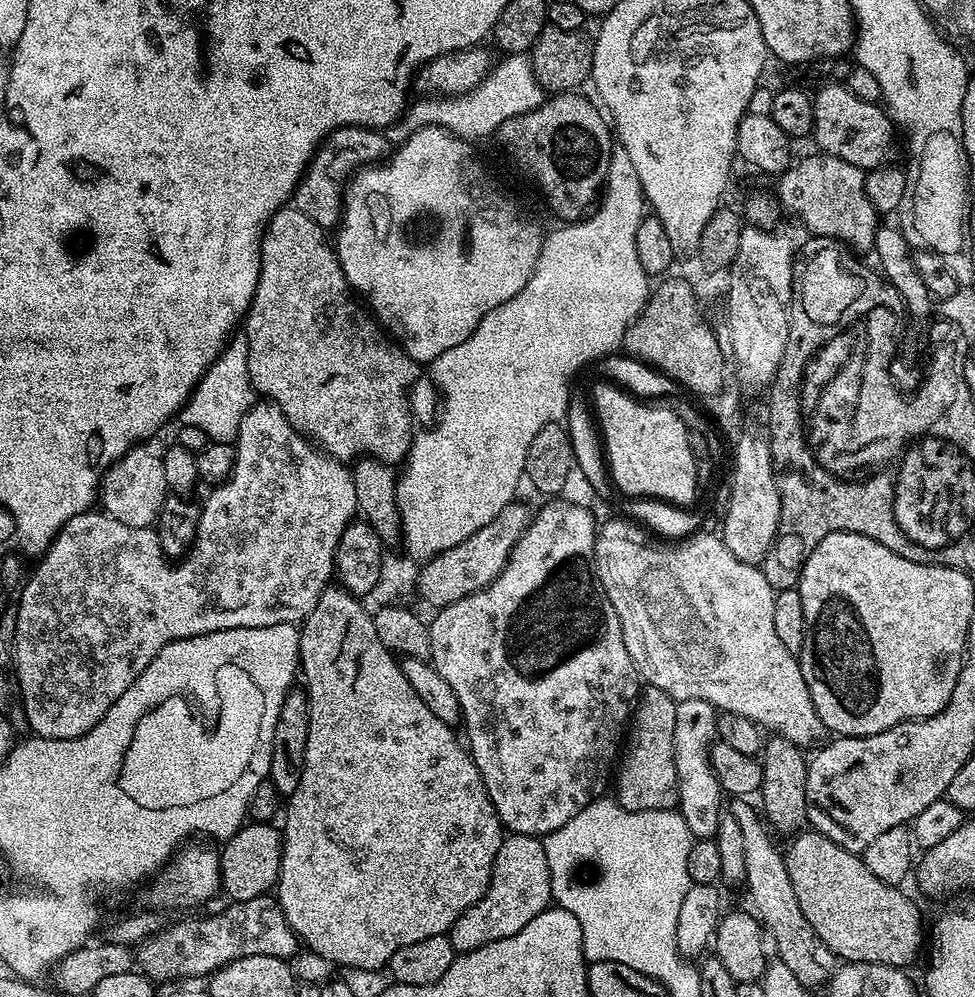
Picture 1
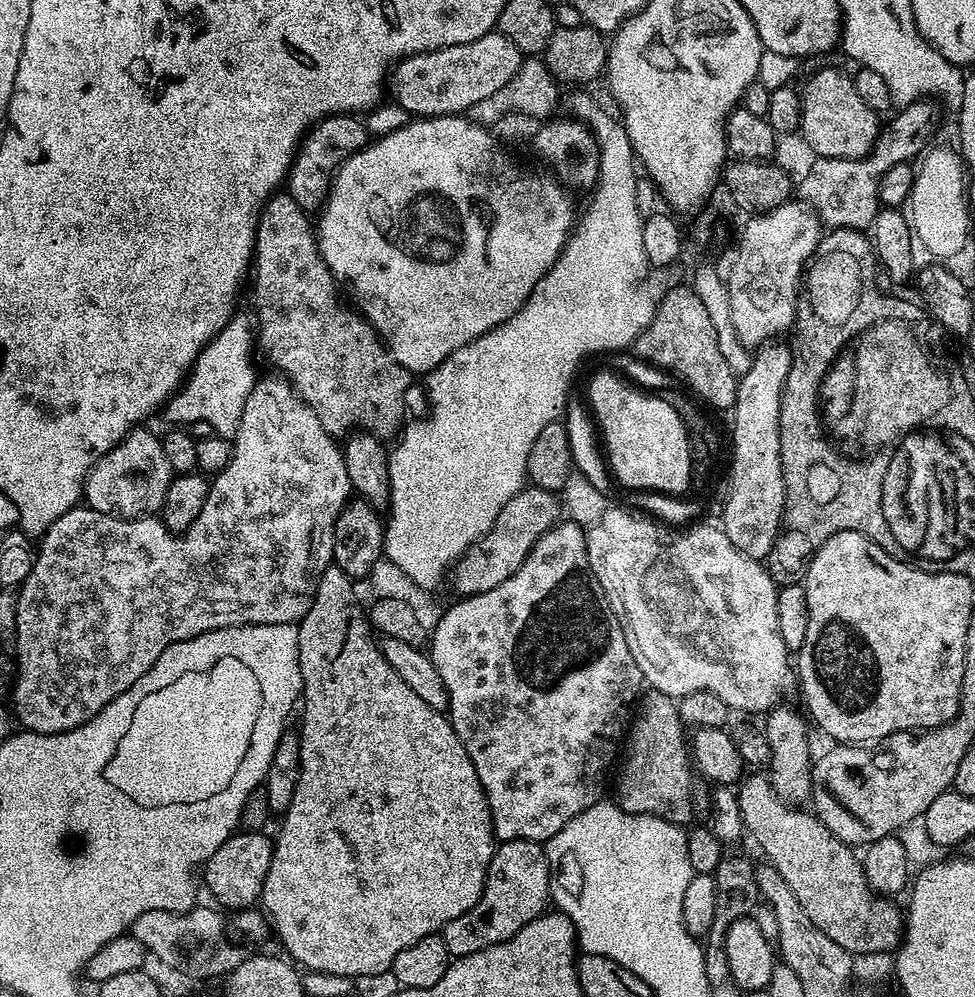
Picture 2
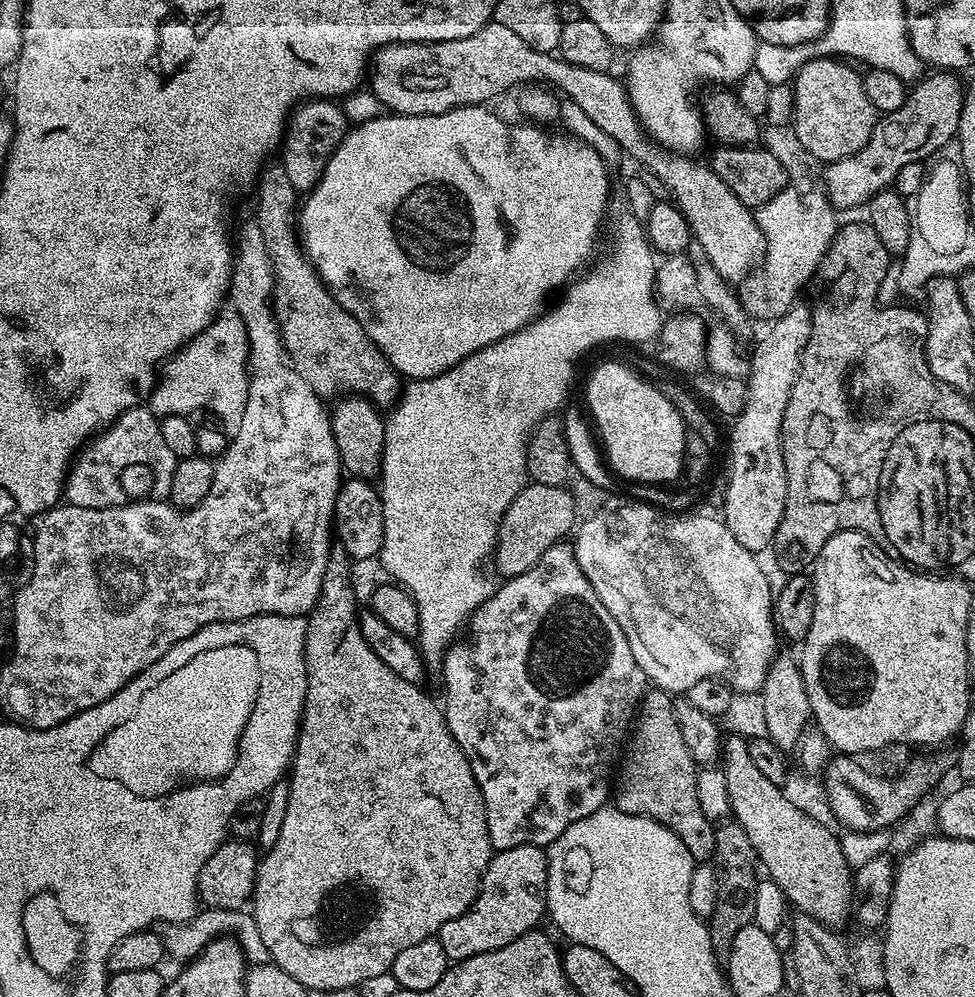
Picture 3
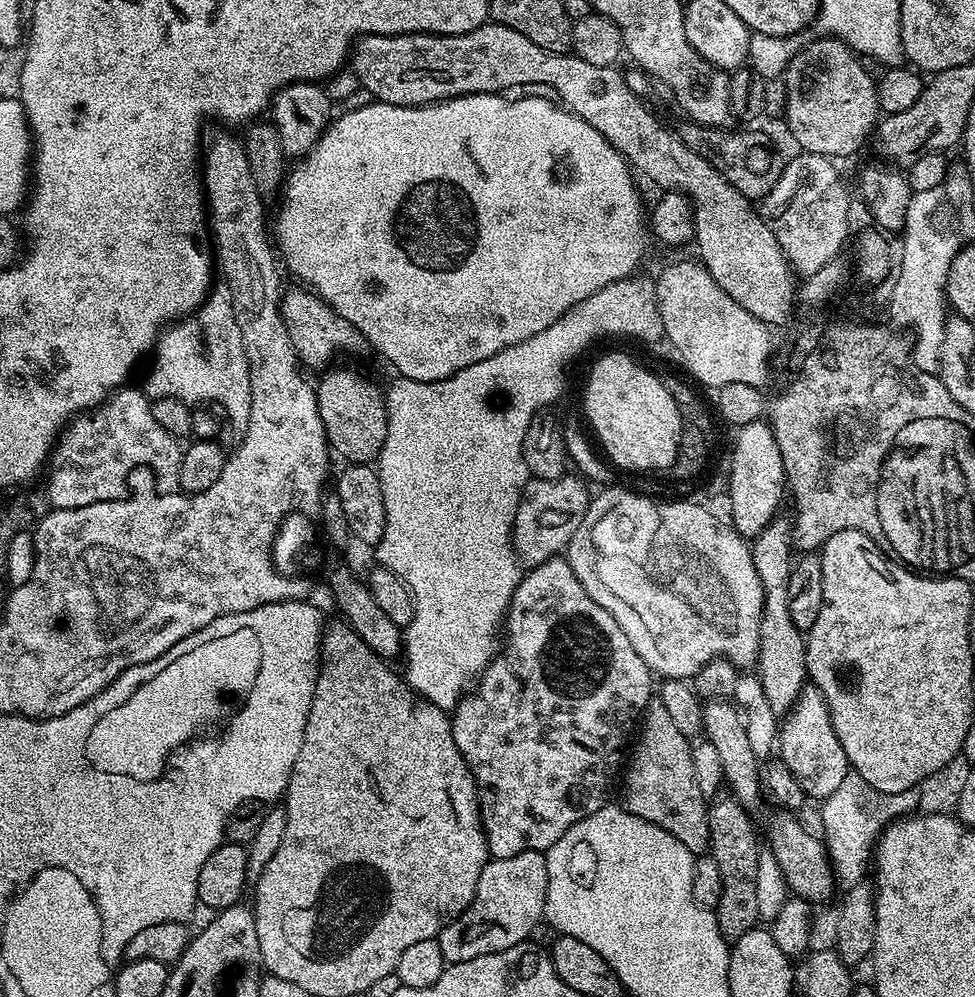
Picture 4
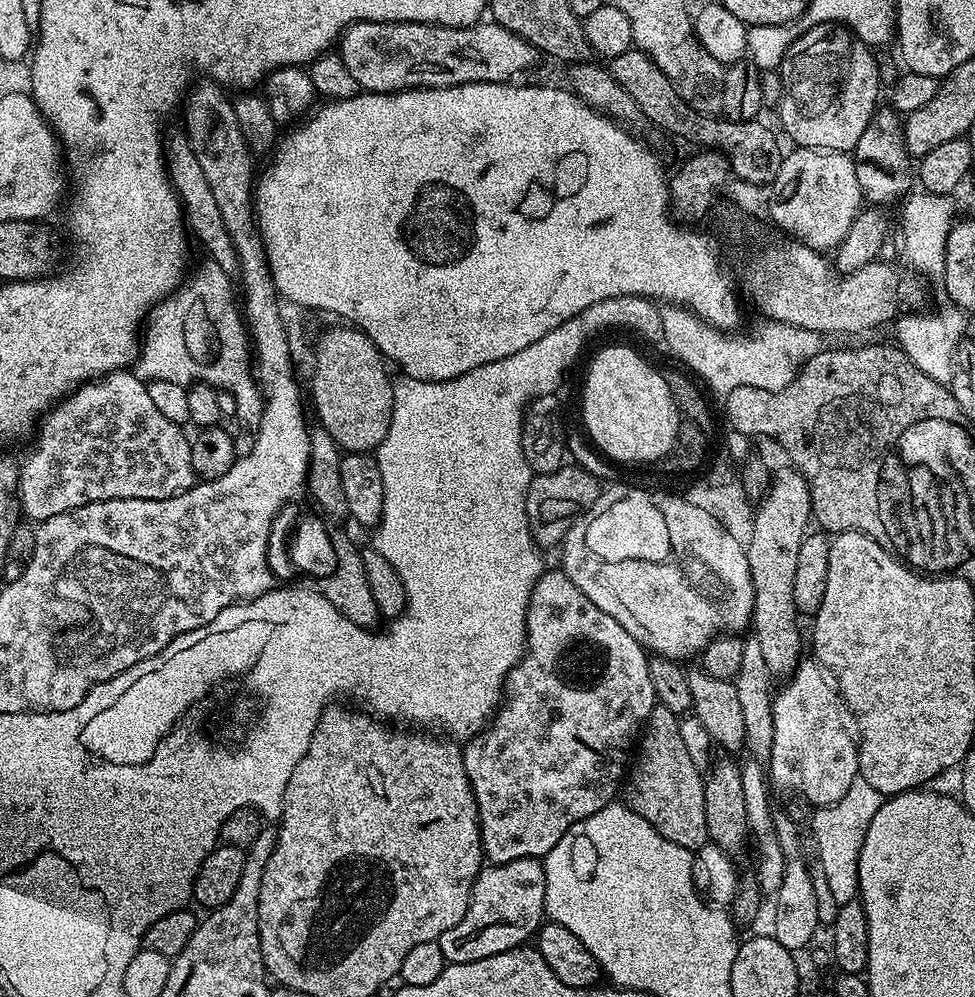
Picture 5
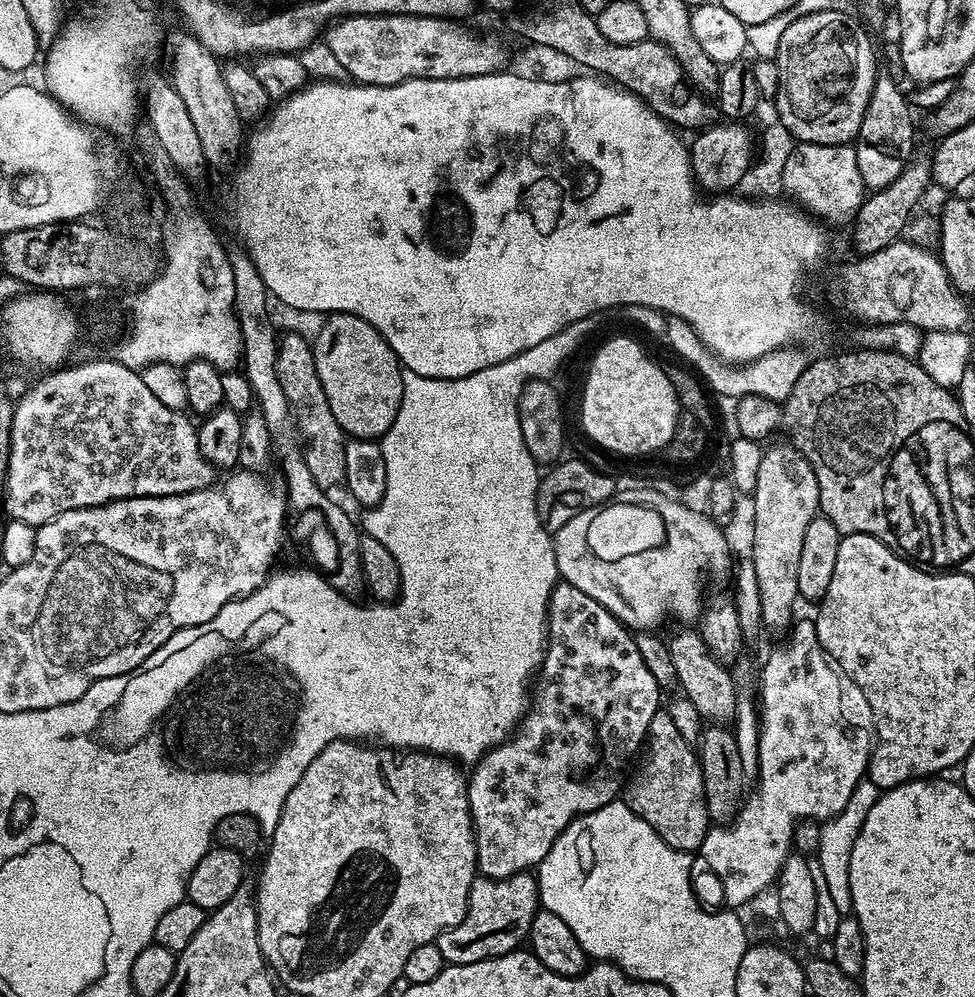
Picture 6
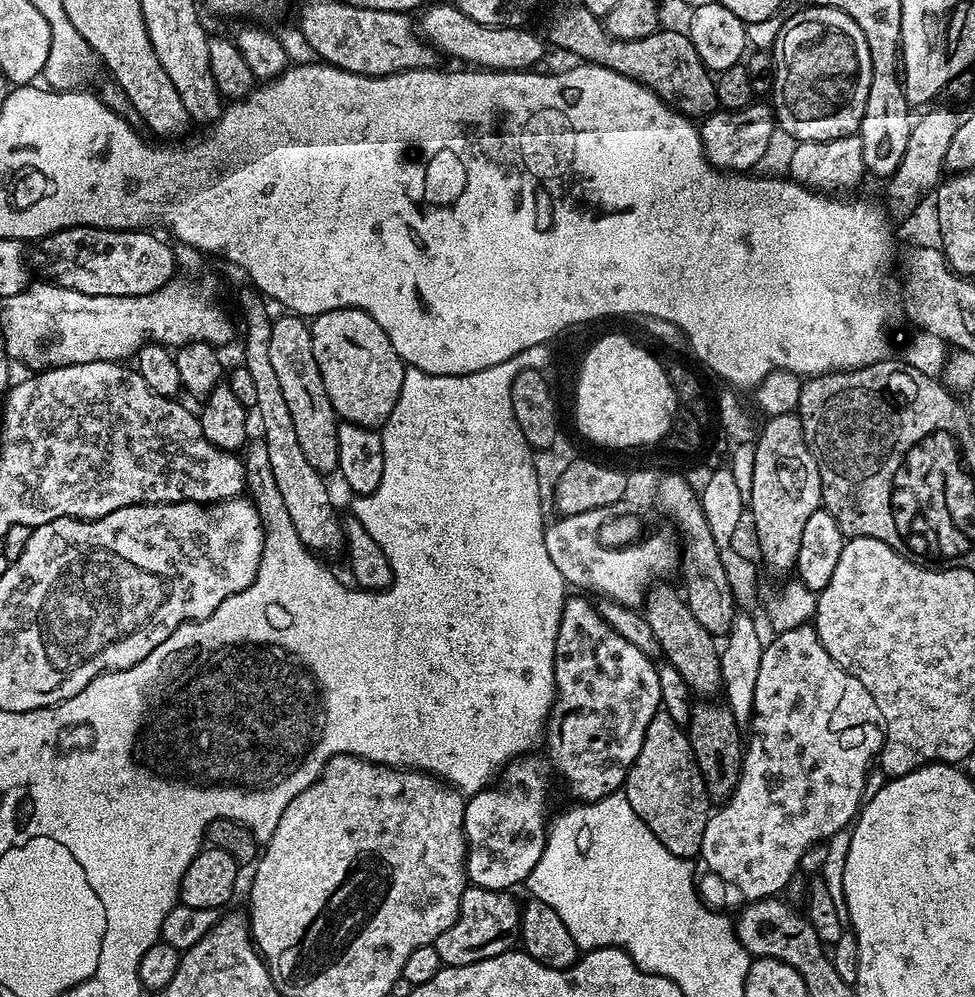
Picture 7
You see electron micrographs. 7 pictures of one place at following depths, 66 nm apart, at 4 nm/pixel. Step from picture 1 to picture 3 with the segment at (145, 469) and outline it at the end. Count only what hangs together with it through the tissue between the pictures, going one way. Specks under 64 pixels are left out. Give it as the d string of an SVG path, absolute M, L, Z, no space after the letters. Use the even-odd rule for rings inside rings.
M137 406L122 413L80 449L68 469L68 479L64 481L64 496L67 503L74 506L117 508L126 500L124 484L120 481L124 471L145 464L152 471L151 495L167 498L177 459L170 446L166 446L165 440L162 439L158 417L147 406Z

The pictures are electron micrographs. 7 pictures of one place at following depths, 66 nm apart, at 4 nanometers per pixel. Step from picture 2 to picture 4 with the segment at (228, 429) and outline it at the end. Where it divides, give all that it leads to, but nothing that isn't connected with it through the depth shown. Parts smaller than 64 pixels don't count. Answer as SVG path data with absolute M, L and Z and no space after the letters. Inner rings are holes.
M217 283L196 311L169 323L156 341L151 360L152 369L148 372L146 387L149 400L216 401L224 407L227 423L232 423L236 434L248 429L250 370L242 346L242 330L238 330L238 318L234 318L232 291L227 284Z

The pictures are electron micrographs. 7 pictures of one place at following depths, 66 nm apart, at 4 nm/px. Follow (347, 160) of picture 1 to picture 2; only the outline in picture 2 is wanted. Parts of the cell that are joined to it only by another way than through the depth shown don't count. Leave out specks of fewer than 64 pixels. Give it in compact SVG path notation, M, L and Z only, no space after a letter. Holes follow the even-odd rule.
M337 114L324 117L308 129L286 181L288 195L292 196L294 202L298 202L298 206L305 212L315 213L327 201L328 190L332 187L332 181L344 159L353 156L355 152L361 152L369 144L369 125L360 120L363 119L352 114Z

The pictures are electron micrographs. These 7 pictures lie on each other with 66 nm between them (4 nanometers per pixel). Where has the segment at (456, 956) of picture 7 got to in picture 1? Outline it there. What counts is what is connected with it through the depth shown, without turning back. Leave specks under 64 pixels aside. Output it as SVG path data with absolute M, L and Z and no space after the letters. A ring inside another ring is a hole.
M526 834L505 835L494 858L486 894L482 894L474 906L452 923L446 933L448 941L459 954L478 950L478 946L486 946L486 942L498 942L498 938L510 938L510 934L518 934L526 922L534 922L534 918L545 912L553 900L550 866L546 862L543 839Z

